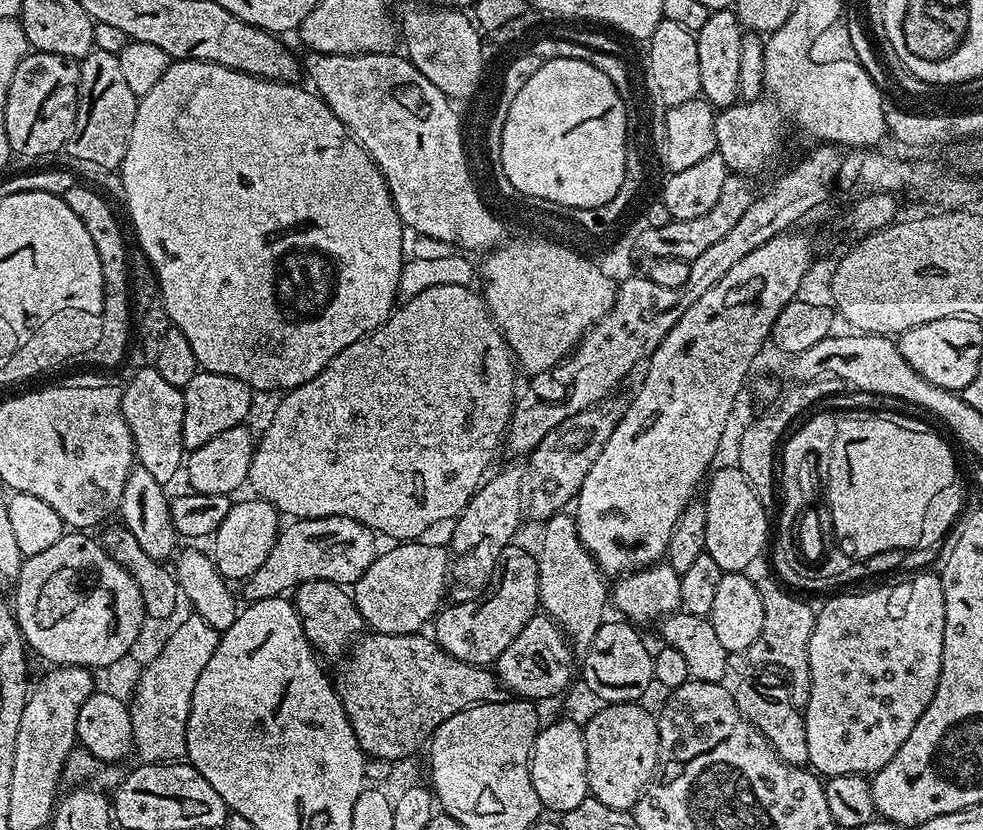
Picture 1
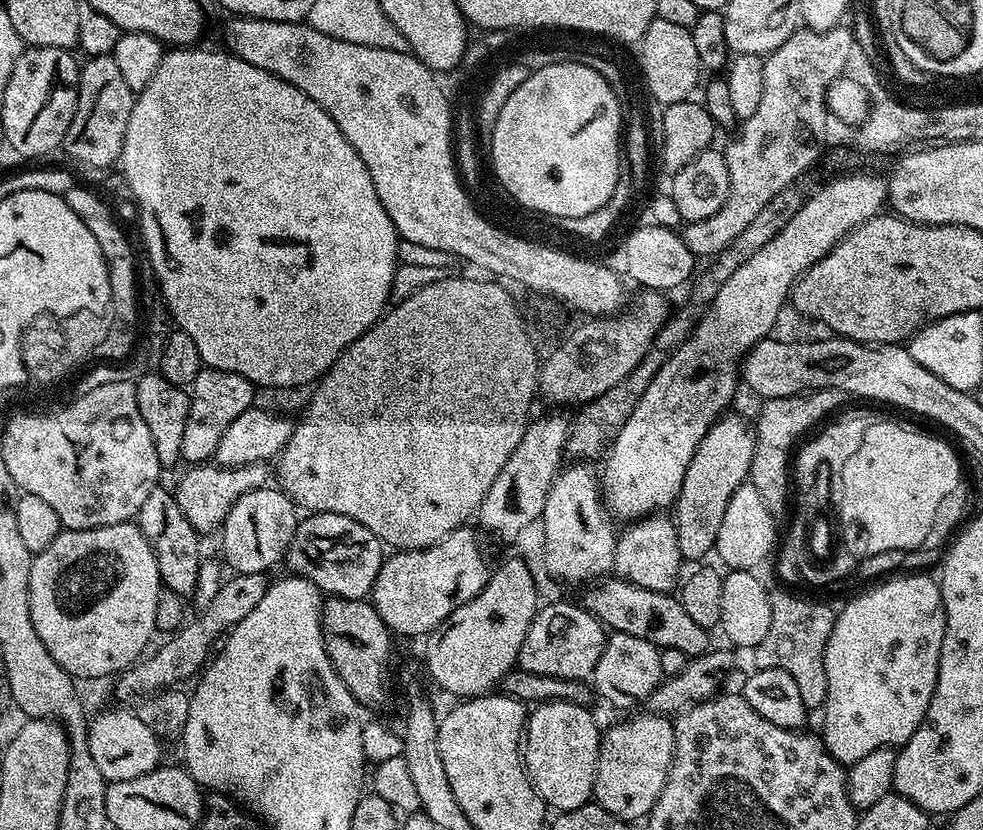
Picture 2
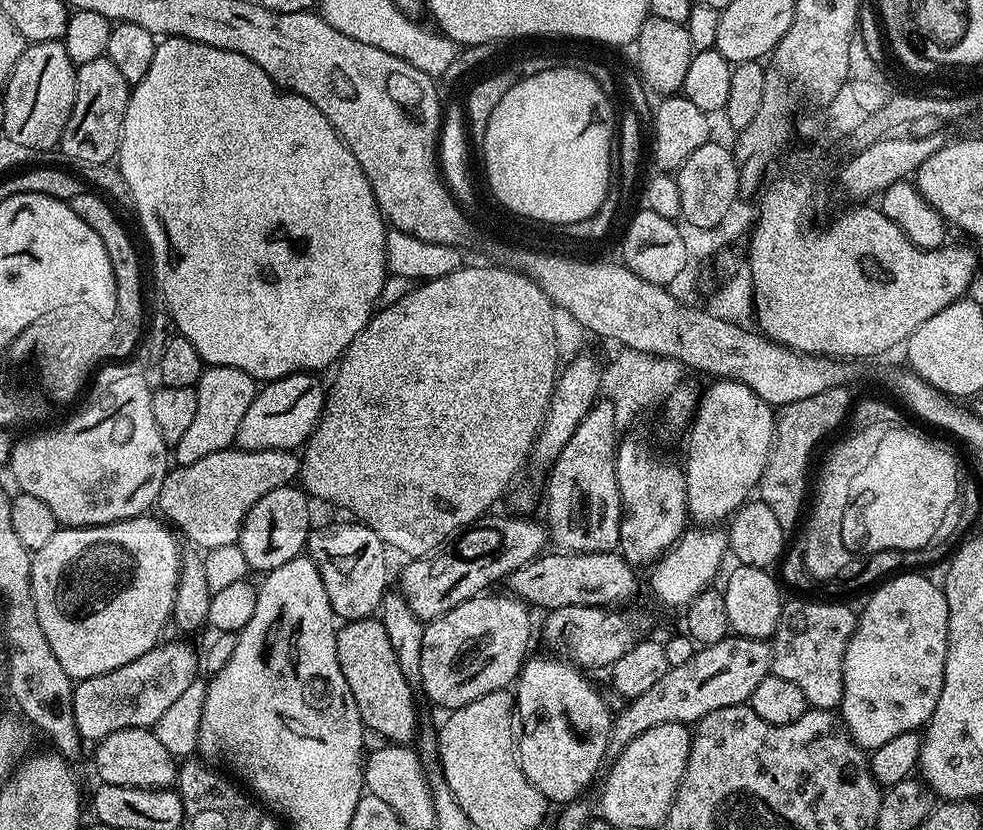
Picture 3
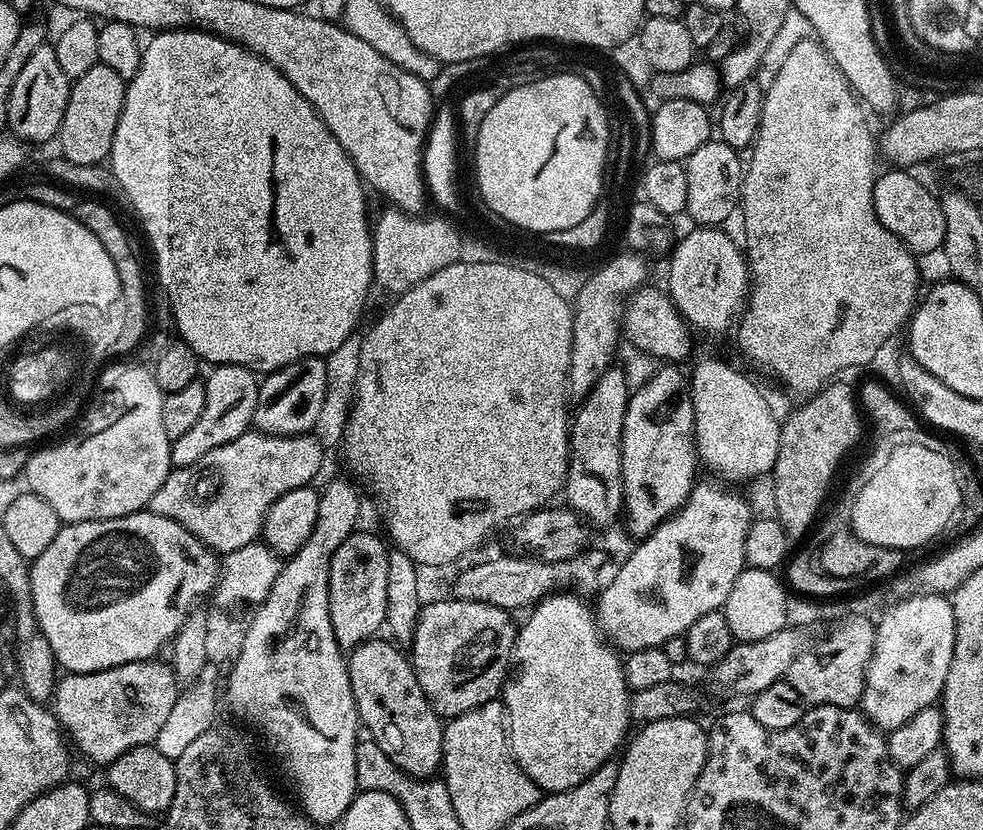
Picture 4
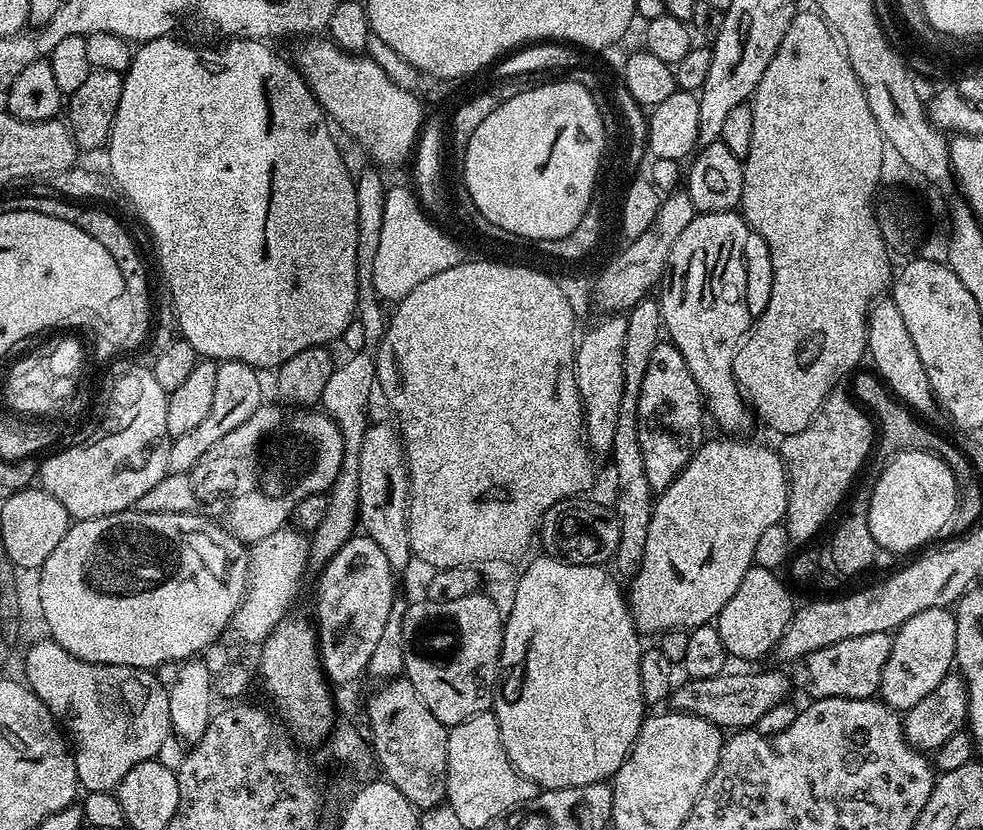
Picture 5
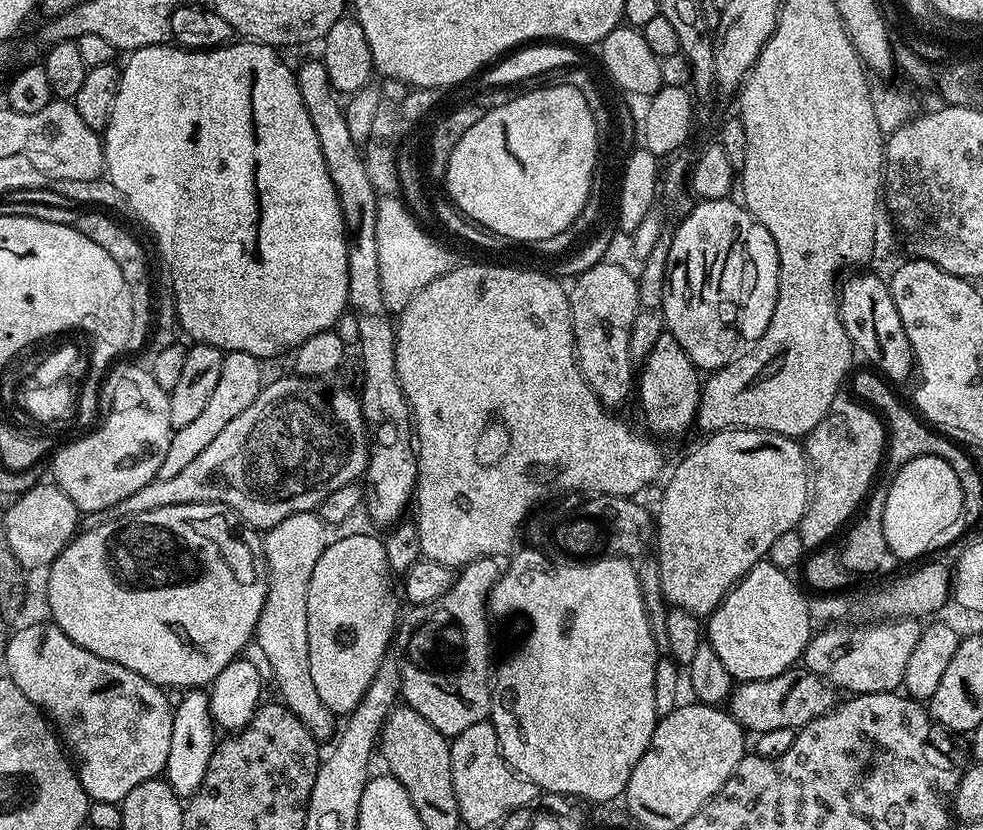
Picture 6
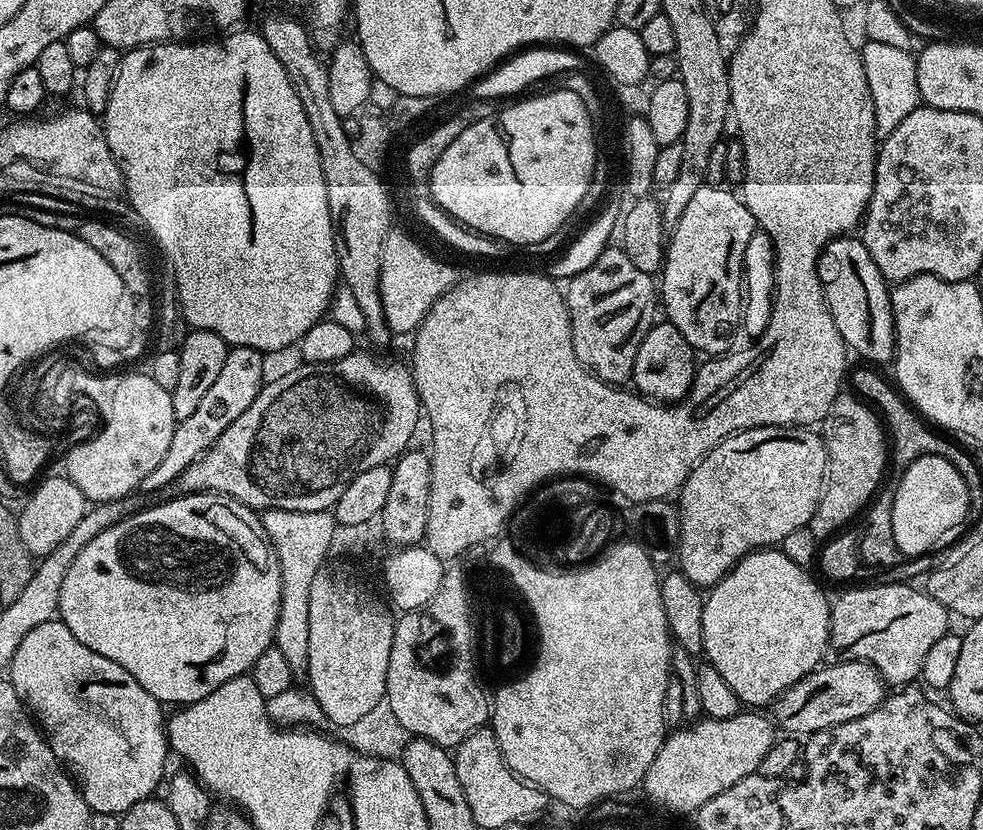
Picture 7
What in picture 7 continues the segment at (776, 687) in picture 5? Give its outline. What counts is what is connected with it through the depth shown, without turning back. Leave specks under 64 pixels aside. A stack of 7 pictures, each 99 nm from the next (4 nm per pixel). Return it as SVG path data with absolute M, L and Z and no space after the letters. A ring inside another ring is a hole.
M847 660L823 665L806 678L788 688L773 701L773 721L783 732L792 736L809 736L830 726L854 721L876 709L887 695L883 677L872 664L864 660Z

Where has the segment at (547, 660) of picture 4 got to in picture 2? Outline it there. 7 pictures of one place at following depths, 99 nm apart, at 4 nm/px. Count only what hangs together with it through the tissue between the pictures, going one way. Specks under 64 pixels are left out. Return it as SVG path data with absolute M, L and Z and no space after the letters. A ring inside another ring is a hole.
M549 700L547 704L536 704L529 711L528 722L522 741L524 770L528 773L534 790L549 809L556 812L578 810L578 806L593 799L596 787L596 763L600 753L602 728L596 725L594 717L583 704L572 704L569 700Z

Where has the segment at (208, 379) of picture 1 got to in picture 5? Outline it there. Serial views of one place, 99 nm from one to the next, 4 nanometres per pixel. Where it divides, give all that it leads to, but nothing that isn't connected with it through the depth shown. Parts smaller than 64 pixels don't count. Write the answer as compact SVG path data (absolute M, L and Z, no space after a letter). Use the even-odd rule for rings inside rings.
M221 360L217 363L216 373L218 378L214 381L214 398L210 401L210 410L206 414L205 420L196 429L190 430L190 434L182 434L173 439L168 455L169 472L182 474L186 470L190 470L190 466L198 466L202 454L206 454L206 450L210 450L210 446L214 446L214 442L226 438L226 434L230 434L230 430L242 426L242 422L246 422L246 418L250 418L250 414L254 414L254 410L260 408L262 403L262 397L260 397L261 373L257 369L250 367L246 362Z

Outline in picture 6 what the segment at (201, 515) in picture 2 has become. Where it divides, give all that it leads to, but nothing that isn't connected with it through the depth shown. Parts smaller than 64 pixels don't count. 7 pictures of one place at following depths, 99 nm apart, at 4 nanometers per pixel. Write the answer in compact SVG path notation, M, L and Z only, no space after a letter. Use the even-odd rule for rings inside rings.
M295 374L269 379L258 398L254 398L254 402L250 402L234 422L229 422L222 434L218 434L218 438L214 438L214 442L210 442L194 462L189 462L175 478L146 482L142 490L130 494L130 498L118 502L118 506L106 509L103 519L117 520L123 516L146 514L150 510L162 510L162 506L224 504L249 529L267 530L278 526L282 518L290 518L290 514L319 509L326 494L334 494L334 490L363 477L370 455L370 428L360 408L359 395L332 382L328 378Z

